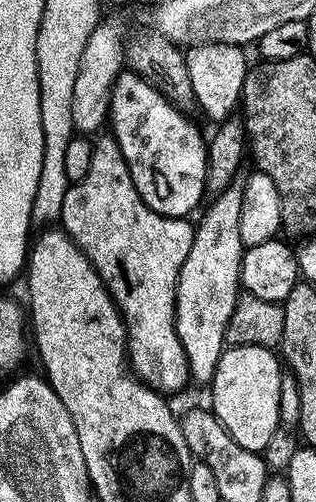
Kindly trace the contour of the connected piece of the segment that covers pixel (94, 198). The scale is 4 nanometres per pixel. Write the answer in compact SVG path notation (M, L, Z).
M104 133L99 140L96 138L91 152L93 161L89 165L89 173L85 173L81 181L70 184L65 193L65 201L58 213L58 218L63 219L62 230L67 232L71 242L91 262L118 314L119 311L123 314L127 339L131 342L131 359L140 371L138 374L160 392L175 391L186 385L189 376L189 356L183 350L183 340L179 338L179 329L175 325L175 288L179 285L185 257L189 257L189 249L195 240L195 227L190 223L190 218L162 215L145 205L131 184L127 162L123 160L123 154L110 134Z

